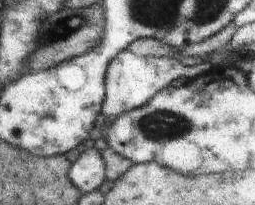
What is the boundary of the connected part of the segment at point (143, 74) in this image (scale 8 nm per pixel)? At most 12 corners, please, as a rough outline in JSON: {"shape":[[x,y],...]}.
{"shape":[[129,49],[109,62],[100,111],[117,117],[145,105],[179,77],[215,64],[177,58]]}

